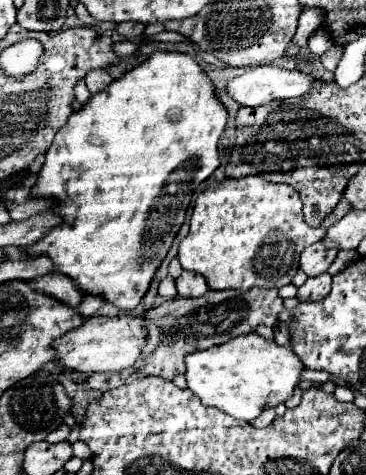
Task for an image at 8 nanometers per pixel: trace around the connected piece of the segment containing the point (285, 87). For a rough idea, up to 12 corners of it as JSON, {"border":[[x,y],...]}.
{"border":[[258,66],[226,84],[240,106],[304,96],[316,80]]}

